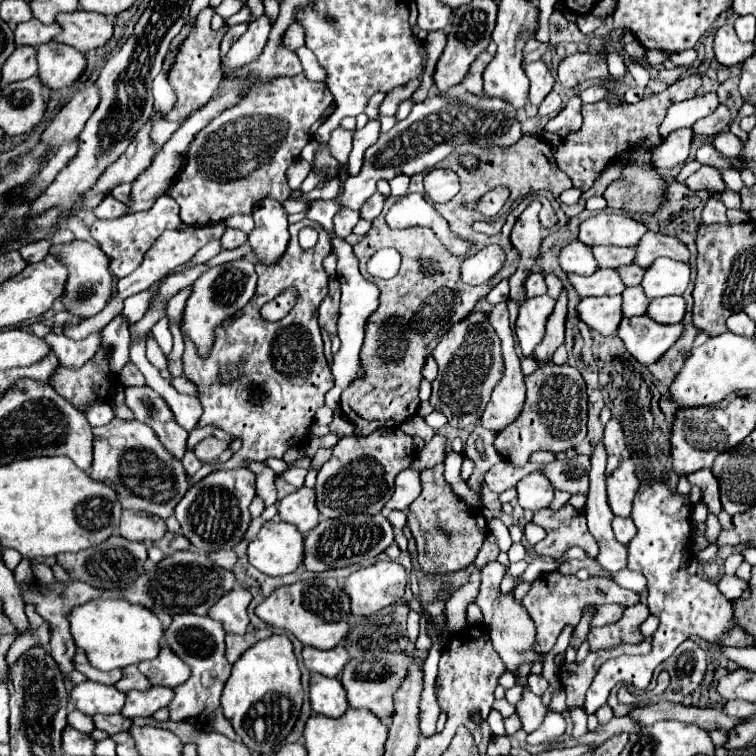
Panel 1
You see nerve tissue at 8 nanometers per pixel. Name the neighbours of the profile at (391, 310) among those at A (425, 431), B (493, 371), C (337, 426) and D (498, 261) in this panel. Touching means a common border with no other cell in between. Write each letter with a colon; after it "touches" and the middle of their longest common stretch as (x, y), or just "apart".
A: touches (407, 419)
B: touches (441, 337)
C: touches (347, 417)
D: touches (460, 267)

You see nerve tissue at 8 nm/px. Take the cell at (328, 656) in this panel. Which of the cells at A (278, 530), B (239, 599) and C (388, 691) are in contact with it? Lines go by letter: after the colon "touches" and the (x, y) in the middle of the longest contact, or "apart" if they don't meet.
A: apart
B: apart
C: touches (344, 667)

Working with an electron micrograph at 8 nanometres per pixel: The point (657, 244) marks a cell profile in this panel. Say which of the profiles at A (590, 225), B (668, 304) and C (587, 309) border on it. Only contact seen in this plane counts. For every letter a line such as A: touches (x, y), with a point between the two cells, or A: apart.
A: touches (641, 238)
B: apart
C: apart

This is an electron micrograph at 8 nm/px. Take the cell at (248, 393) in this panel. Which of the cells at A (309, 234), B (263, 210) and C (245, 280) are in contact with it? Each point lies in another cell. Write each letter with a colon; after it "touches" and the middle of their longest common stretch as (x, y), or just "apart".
A: touches (317, 238)
B: touches (282, 255)
C: touches (225, 322)

